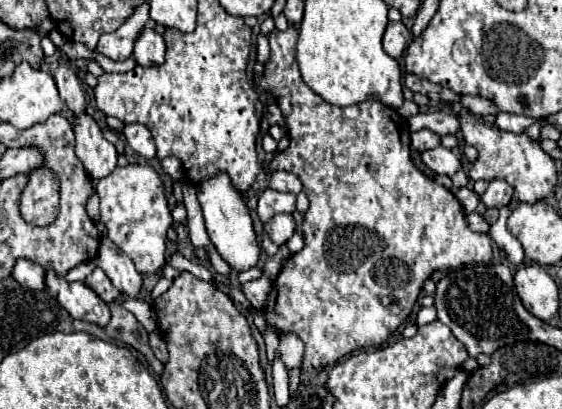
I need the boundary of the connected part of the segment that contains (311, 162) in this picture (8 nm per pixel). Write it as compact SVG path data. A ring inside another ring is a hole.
M289 25L289 29L285 29L285 31L277 31L275 29L267 37L269 37L269 45L271 45L271 57L269 57L269 61L265 65L265 75L261 79L257 79L257 83L263 89L269 89L277 97L277 105L281 107L281 111L285 115L285 121L287 121L287 127L289 127L289 139L291 139L291 145L285 151L281 151L281 153L277 153L273 157L273 161L269 163L269 169L271 171L285 169L285 171L295 173L301 179L301 183L303 183L303 191L305 191L305 195L309 199L309 209L307 209L305 221L303 221L305 247L285 261L281 273L273 281L273 289L271 289L271 293L267 297L267 305L263 307L263 315L265 315L267 325L273 327L279 337L295 333L305 343L305 357L303 357L301 371L303 373L311 373L311 371L323 371L327 365L335 365L339 359L343 359L343 357L347 357L347 355L351 355L351 353L355 353L359 349L381 347L381 343L385 343L387 337L409 317L409 313L413 311L413 305L415 305L415 301L417 301L417 297L421 293L423 281L433 271L437 271L437 269L455 269L455 267L461 267L461 265L467 265L467 263L489 263L491 257L493 257L493 253L491 253L491 239L489 239L489 235L487 233L475 233L475 231L469 229L463 205L451 193L451 189L439 185L431 177L425 177L413 165L413 161L409 157L409 129L407 129L405 121L397 115L395 109L385 107L377 99L363 101L359 105L349 105L349 107L337 107L337 105L331 105L331 103L323 101L301 79L301 73L299 73L299 67L297 67L297 59L295 59L297 29L293 25Z

